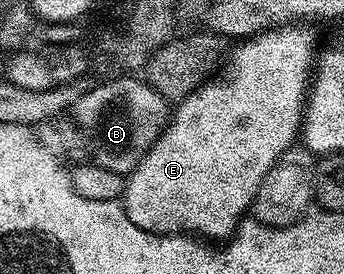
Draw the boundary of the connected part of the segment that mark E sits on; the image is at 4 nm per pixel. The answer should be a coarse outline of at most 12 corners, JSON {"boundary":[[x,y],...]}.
{"boundary":[[308,26],[237,41],[127,175],[149,234],[227,240],[301,133]]}

